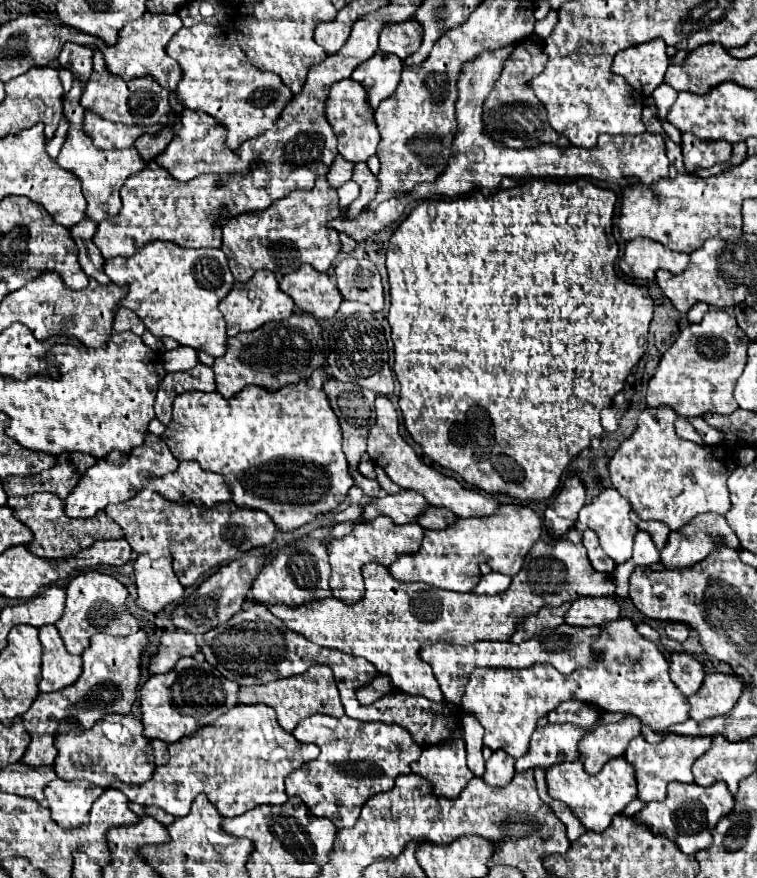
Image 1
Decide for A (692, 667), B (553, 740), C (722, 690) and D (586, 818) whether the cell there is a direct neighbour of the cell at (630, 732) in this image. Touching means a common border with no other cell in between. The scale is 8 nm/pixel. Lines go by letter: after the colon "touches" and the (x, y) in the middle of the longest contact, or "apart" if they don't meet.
A: apart
B: touches (578, 744)
C: apart
D: touches (601, 769)

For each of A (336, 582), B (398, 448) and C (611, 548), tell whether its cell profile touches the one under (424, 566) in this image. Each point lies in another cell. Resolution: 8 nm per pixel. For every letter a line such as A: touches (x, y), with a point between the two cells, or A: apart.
A: touches (411, 552)
B: touches (478, 517)
C: apart

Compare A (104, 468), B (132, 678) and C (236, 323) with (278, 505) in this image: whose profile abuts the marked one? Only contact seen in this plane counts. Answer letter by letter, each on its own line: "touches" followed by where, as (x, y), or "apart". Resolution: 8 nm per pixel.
A: touches (168, 448)
B: apart
C: apart

